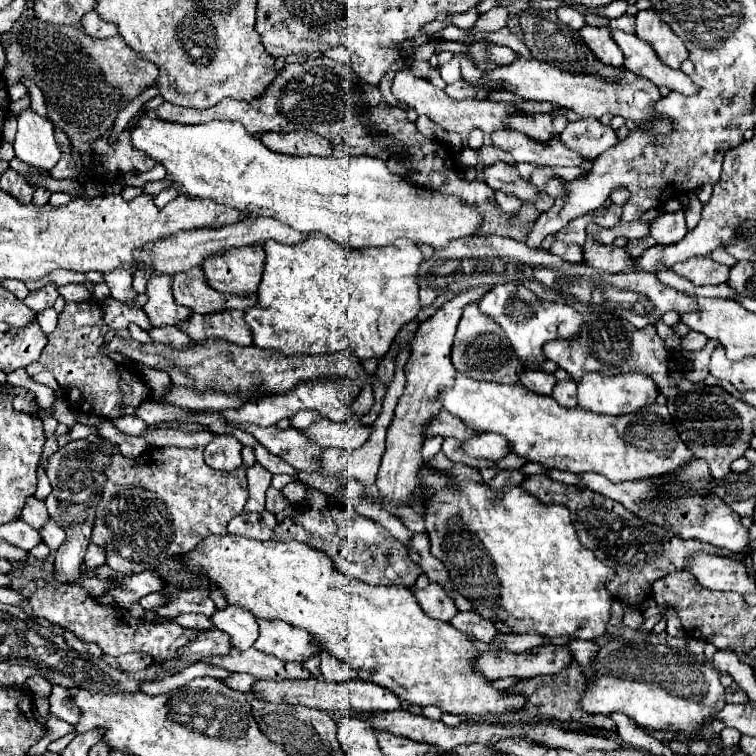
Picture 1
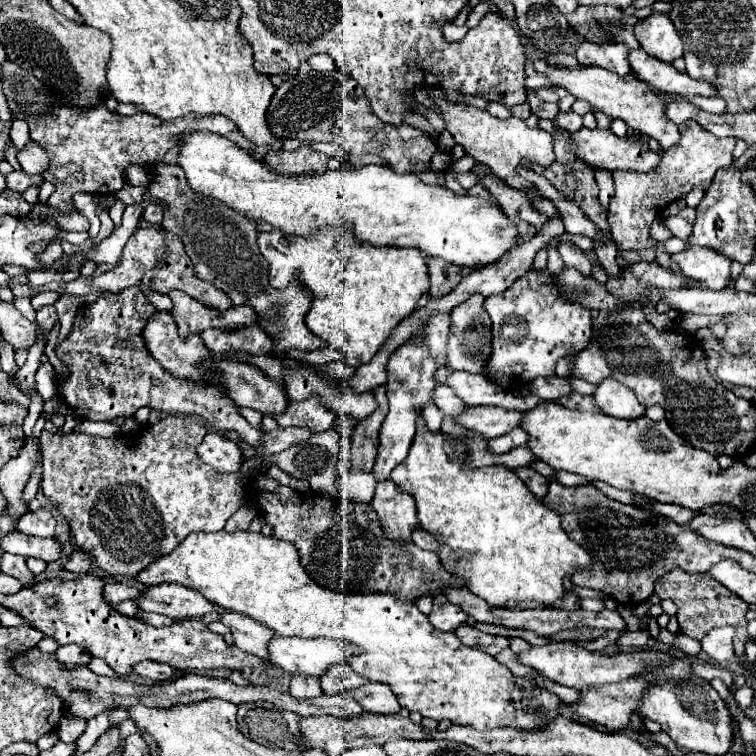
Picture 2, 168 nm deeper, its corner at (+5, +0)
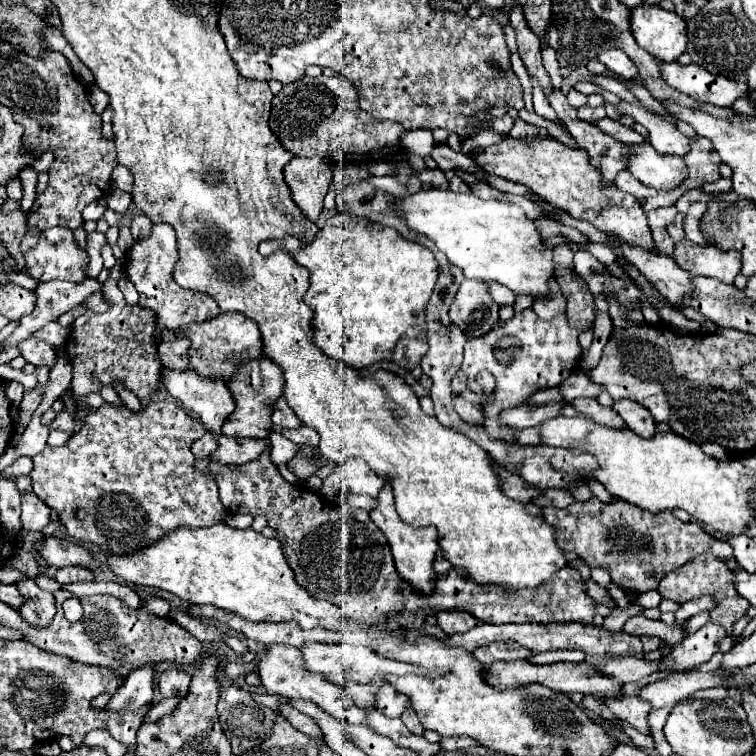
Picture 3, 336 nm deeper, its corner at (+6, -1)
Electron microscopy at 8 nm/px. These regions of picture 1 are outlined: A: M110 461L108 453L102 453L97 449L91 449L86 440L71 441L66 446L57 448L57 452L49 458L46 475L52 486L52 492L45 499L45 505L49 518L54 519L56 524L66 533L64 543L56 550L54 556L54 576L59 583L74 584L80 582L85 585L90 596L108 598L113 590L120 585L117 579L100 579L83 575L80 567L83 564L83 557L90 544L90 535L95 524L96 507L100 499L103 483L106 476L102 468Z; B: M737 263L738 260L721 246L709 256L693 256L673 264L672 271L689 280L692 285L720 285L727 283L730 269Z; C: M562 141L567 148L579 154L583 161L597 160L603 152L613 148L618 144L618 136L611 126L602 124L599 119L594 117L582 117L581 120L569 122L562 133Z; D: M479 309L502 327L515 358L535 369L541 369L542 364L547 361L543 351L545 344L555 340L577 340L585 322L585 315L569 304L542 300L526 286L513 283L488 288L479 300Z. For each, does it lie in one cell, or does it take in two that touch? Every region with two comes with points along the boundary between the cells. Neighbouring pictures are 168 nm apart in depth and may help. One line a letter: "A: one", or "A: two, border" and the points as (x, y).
A: one
B: two, border (708, 257), (720, 262), (731, 267)
C: one
D: one

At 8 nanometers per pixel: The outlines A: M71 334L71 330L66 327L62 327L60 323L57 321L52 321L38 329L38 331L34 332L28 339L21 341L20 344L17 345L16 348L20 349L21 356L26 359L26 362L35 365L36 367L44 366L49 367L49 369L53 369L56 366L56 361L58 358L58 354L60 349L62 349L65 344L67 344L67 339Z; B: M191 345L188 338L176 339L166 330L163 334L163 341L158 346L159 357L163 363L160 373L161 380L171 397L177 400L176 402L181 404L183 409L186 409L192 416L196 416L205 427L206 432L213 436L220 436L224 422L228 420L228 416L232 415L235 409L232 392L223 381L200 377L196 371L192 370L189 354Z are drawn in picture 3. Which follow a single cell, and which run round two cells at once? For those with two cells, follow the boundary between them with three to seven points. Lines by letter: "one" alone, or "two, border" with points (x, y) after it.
A: two, border (32, 334), (45, 341), (58, 349)
B: two, border (163, 368), (177, 370), (191, 370)

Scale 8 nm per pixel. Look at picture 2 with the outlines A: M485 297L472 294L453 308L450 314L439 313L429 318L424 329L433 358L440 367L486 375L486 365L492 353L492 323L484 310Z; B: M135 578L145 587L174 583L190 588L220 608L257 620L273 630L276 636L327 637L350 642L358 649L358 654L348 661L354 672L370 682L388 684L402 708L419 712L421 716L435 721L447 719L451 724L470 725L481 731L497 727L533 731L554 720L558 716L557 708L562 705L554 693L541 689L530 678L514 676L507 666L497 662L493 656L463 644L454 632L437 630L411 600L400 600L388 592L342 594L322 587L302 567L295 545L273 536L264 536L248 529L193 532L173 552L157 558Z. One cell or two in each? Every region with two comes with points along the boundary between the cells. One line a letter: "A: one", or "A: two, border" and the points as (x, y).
A: two, border (450, 314), (447, 340), (446, 366)
B: one

